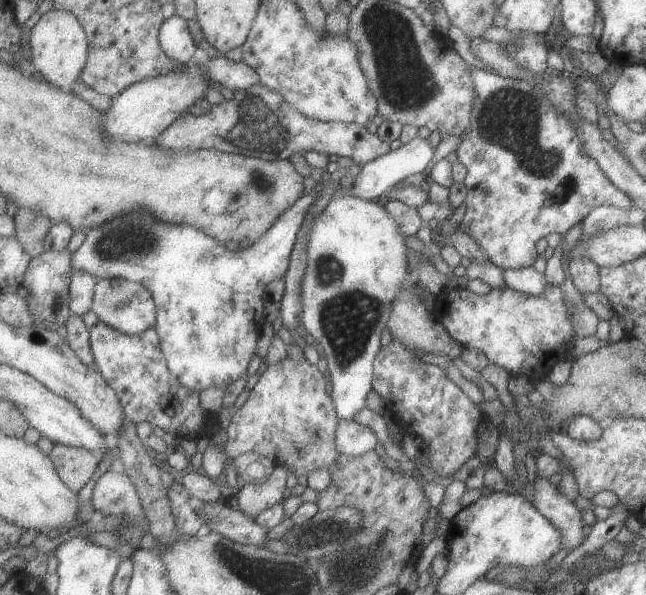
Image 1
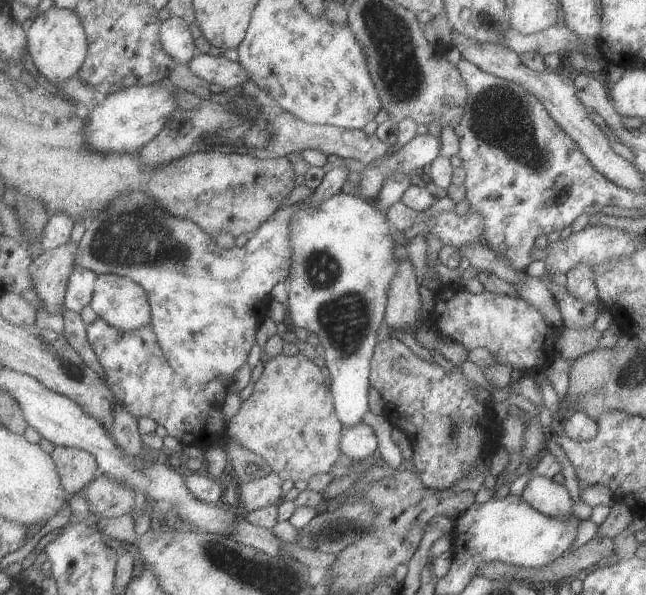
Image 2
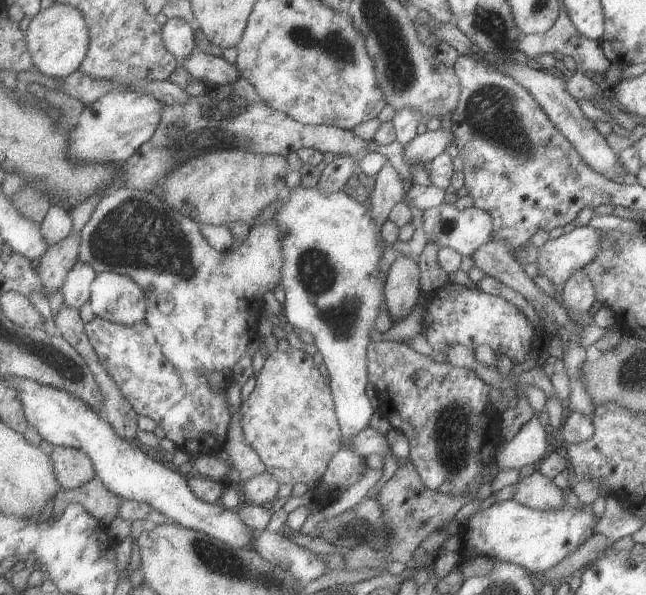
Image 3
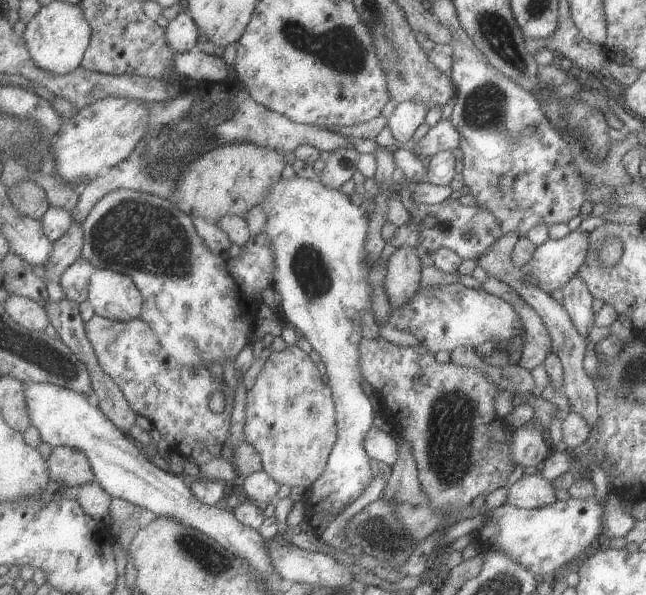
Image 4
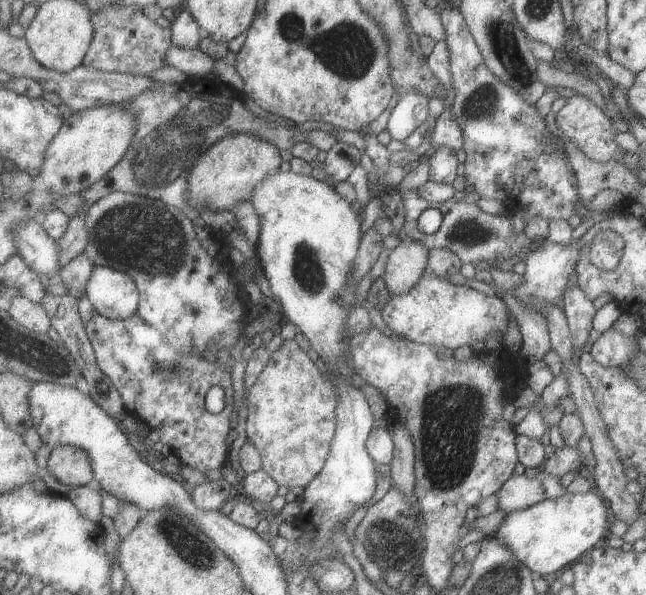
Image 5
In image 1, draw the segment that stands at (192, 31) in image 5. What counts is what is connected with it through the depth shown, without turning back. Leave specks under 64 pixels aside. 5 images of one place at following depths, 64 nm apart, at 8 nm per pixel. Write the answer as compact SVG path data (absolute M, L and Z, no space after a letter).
M173 14L161 25L160 41L165 52L172 60L189 64L199 50L198 42L191 32L189 21L182 16Z

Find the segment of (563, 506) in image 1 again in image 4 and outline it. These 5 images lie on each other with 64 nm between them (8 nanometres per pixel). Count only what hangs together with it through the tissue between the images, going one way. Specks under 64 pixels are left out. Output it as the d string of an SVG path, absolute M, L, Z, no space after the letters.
M538 472L523 475L511 486L505 503L522 508L536 509L556 502L551 482Z

